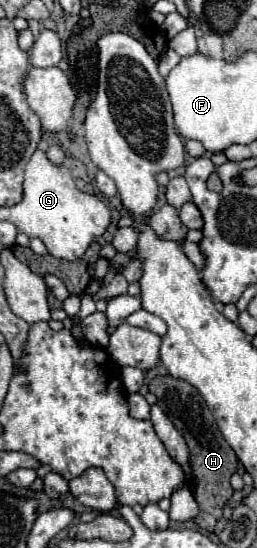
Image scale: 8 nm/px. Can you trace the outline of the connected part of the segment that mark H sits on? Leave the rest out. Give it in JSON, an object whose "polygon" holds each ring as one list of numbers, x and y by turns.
{"polygon":[[156,376,148,388,152,394,156,394,158,406,162,406,162,412,174,422,174,426,178,428,178,432,184,436,188,444,192,472,194,472,194,496,200,506,200,514,194,518,194,522,202,530,214,532,216,520,222,516,222,508,232,498,234,492,230,486,230,476,238,468,238,458,222,438,214,414,210,412,204,398,198,394,194,386,190,386,186,380,178,380,172,376]]}

